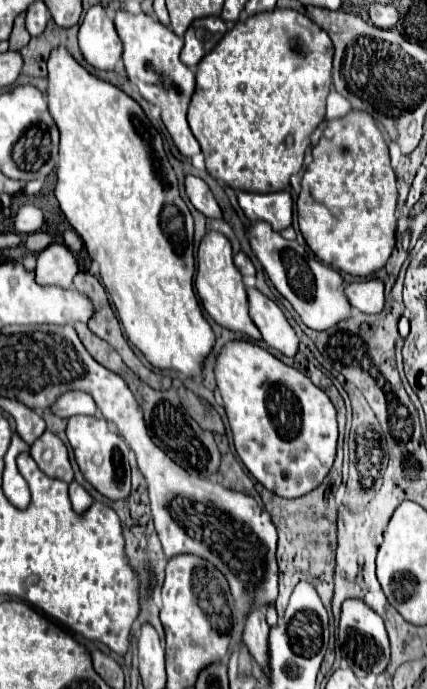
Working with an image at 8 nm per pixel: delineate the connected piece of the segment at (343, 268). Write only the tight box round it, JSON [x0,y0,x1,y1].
[298,110,396,276]

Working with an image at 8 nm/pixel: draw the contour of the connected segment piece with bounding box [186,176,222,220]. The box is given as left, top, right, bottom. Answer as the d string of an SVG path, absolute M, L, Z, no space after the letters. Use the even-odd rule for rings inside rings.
M186 176L186 194L190 198L190 202L194 204L196 210L200 210L204 216L208 218L222 218L222 210L218 206L218 202L214 200L208 184L202 178L196 176Z

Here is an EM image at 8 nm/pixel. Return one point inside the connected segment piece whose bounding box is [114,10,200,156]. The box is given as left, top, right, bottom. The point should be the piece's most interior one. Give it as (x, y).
(151, 50)

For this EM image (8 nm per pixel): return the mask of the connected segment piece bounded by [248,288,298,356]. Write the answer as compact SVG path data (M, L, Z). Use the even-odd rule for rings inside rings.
M248 288L248 304L250 318L258 326L262 340L282 354L294 356L298 350L298 338L278 304L264 296L258 288Z

